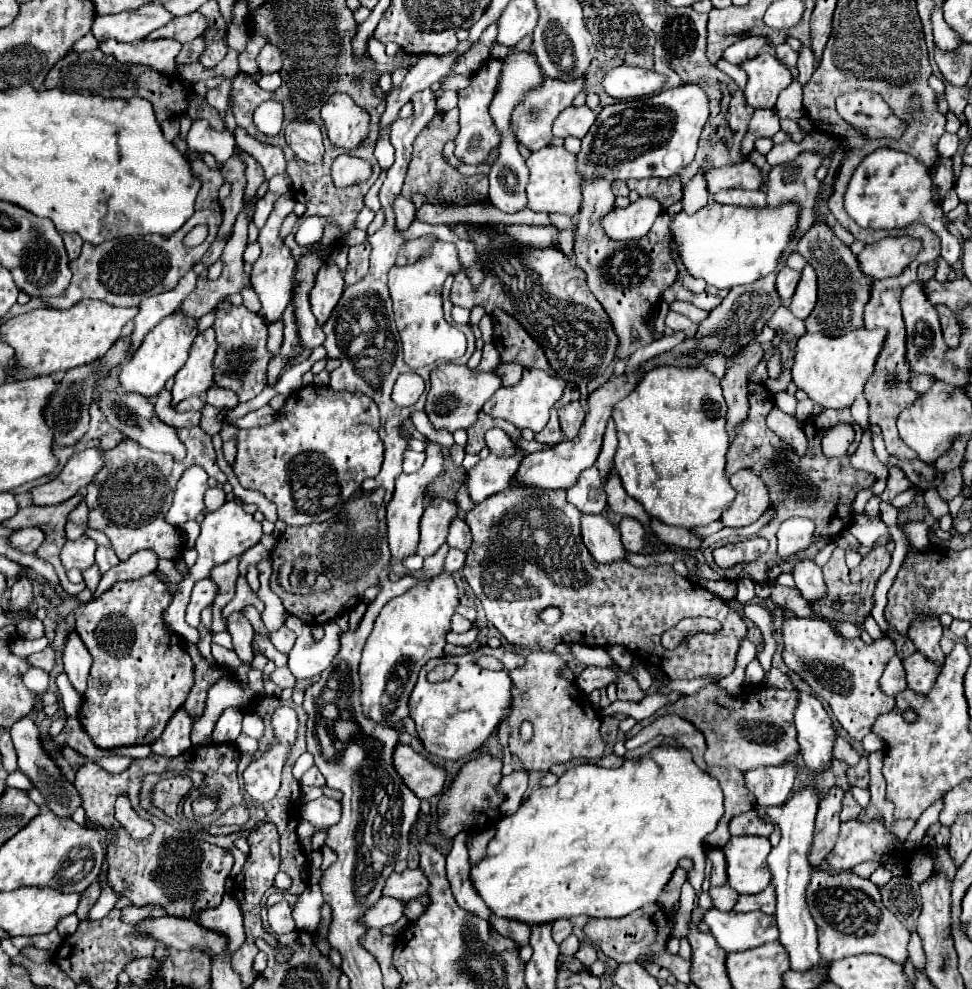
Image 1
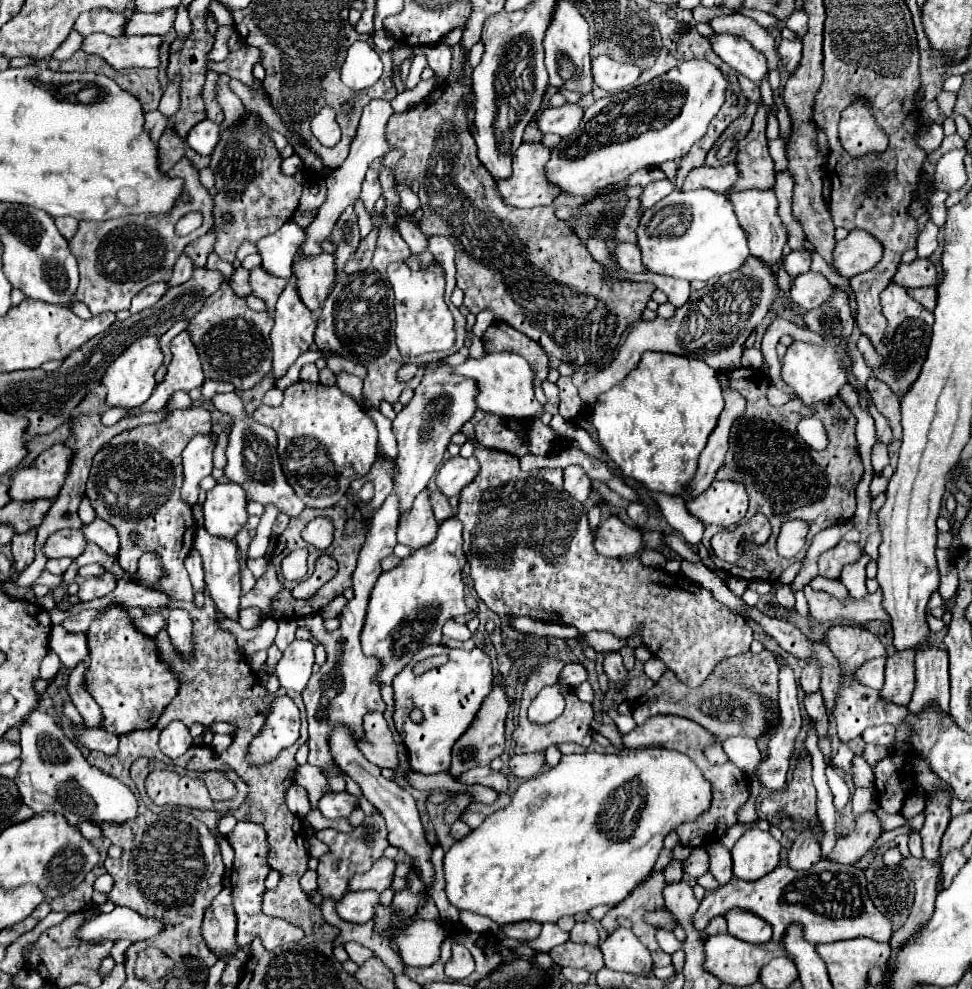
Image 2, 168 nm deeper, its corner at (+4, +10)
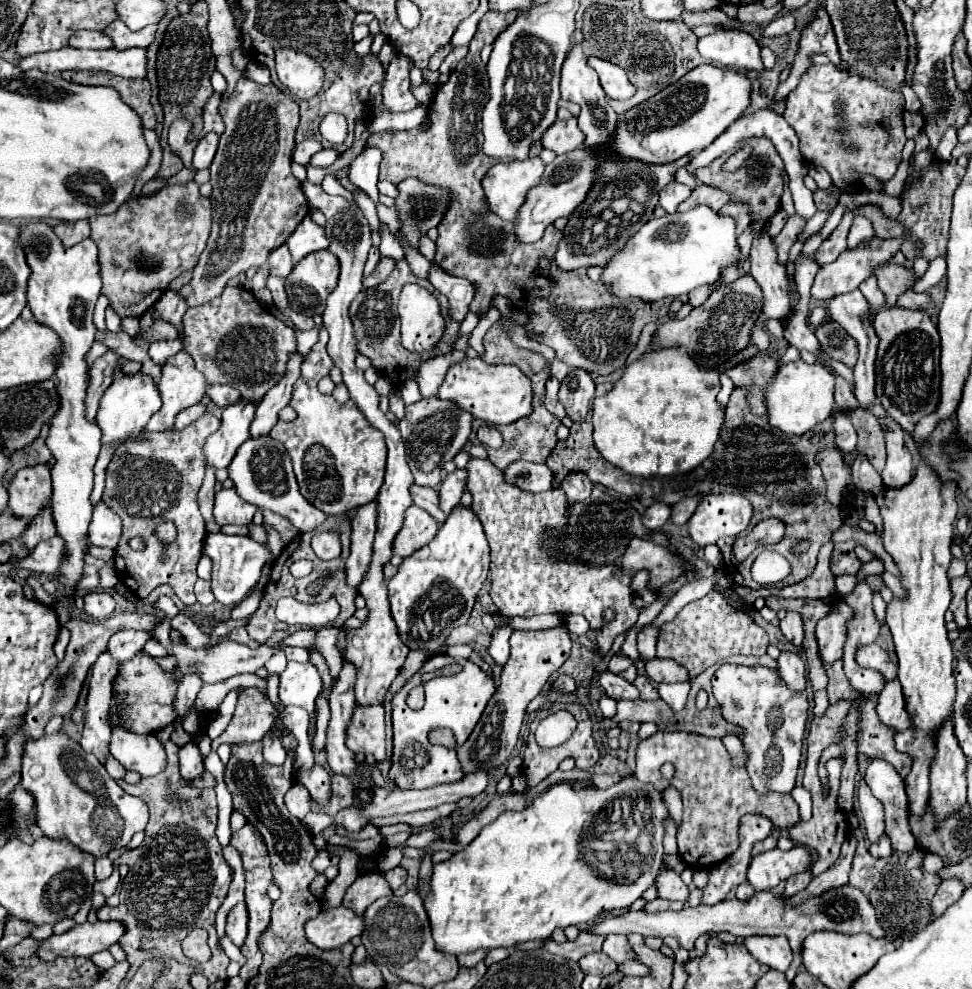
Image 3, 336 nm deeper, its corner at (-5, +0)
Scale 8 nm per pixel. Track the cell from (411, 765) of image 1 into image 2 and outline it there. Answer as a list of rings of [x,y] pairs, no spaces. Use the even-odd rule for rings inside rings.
[[[367,712],[363,716],[363,738],[357,742],[363,756],[379,768],[397,768],[397,750],[393,734],[381,712]]]

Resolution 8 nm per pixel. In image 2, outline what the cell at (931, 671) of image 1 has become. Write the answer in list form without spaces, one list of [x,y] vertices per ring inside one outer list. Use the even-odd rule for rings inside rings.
[[[897,654],[887,656],[885,684],[879,690],[879,696],[893,704],[907,706],[911,700],[913,684],[915,684],[913,668],[915,668],[913,660],[901,660],[901,656],[897,656]]]

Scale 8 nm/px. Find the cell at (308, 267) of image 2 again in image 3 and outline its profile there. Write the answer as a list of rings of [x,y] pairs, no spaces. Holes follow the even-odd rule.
[[[328,250],[302,258],[284,282],[292,308],[306,316],[322,316],[326,298],[338,282],[338,270],[338,258]]]

